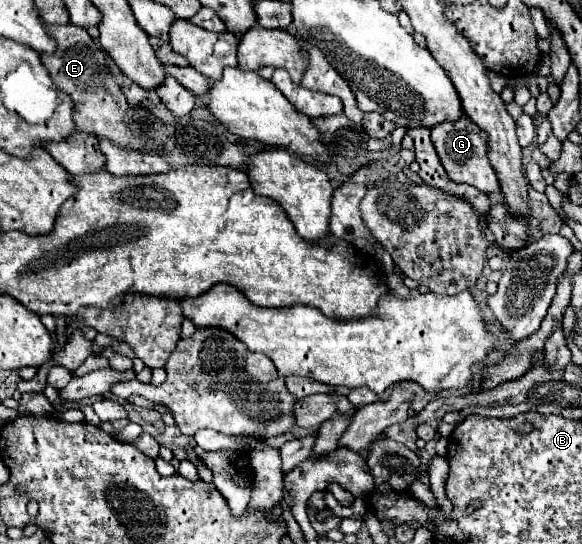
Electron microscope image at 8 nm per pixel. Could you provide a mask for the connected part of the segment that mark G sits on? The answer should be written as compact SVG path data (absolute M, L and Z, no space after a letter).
M460 118L458 122L444 122L432 130L432 144L440 156L442 166L446 168L450 180L454 182L464 182L474 188L478 188L484 194L500 192L500 184L496 178L494 168L488 162L486 156L486 144L488 136L470 120L470 118Z

